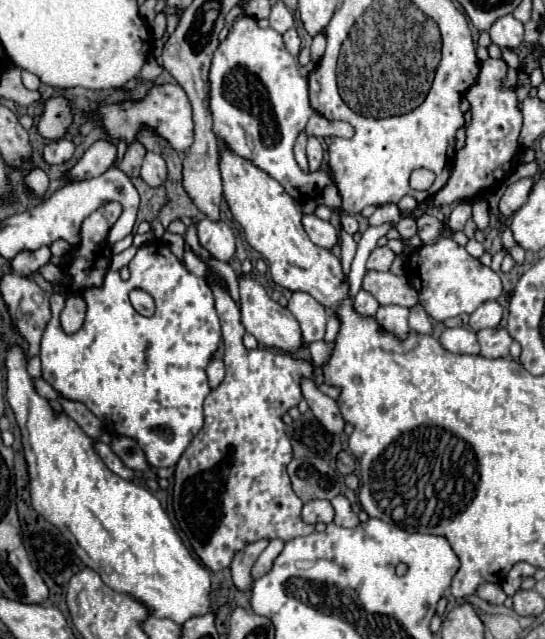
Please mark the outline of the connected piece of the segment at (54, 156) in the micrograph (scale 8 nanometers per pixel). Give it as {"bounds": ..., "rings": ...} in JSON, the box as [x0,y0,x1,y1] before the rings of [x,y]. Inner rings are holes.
{"bounds":[44,138,76,164],"rings":[[[62,138],[62,140],[46,144],[46,148],[44,148],[44,160],[50,162],[50,164],[64,164],[66,160],[72,158],[74,150],[76,150],[74,142]]]}

